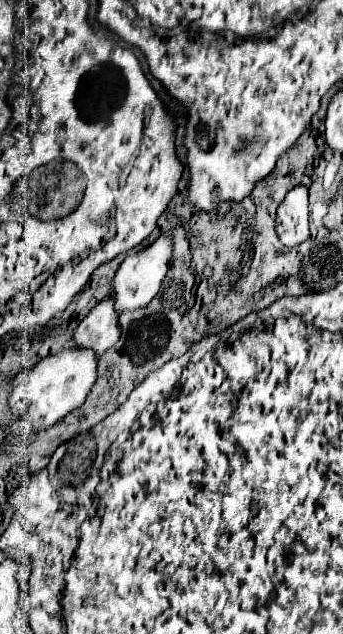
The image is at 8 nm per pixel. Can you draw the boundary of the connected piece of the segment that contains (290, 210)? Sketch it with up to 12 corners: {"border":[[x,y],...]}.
{"border":[[294,186],[278,206],[284,246],[308,240],[308,188]]}

